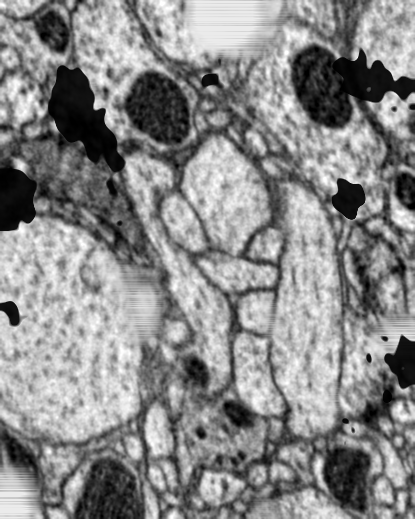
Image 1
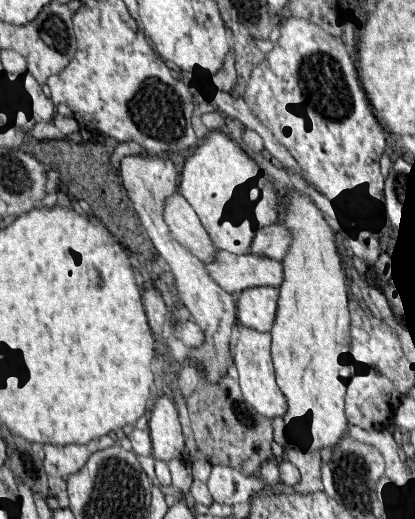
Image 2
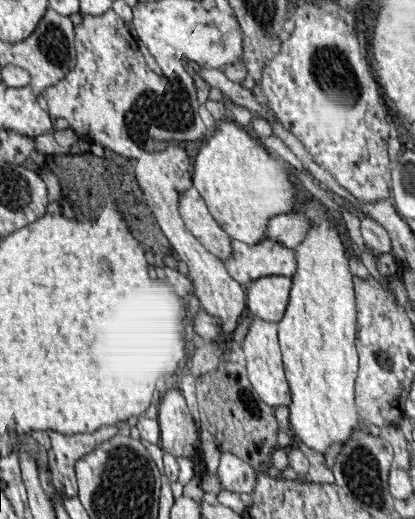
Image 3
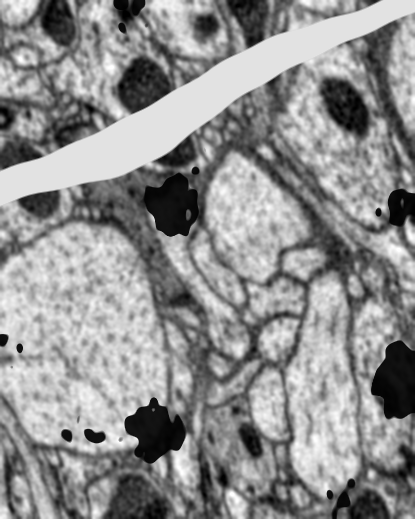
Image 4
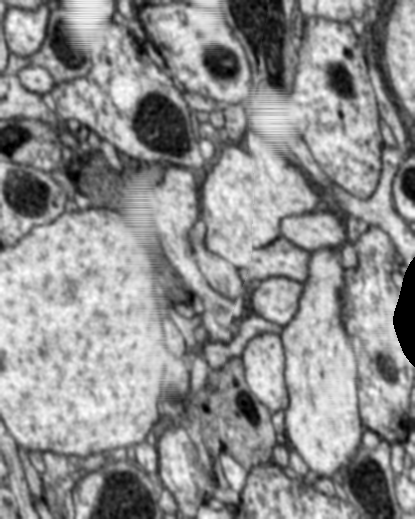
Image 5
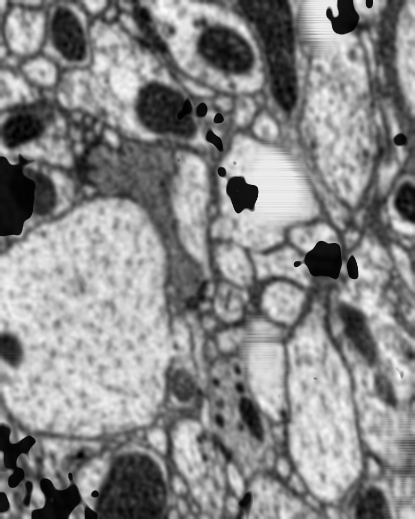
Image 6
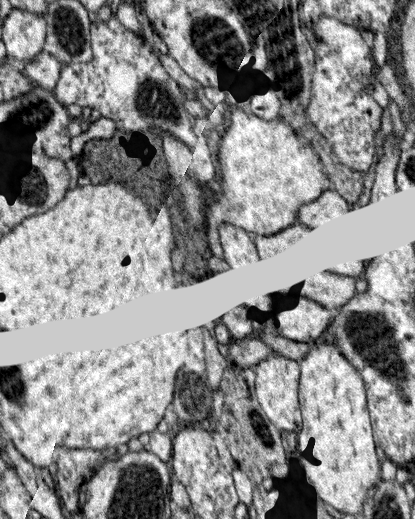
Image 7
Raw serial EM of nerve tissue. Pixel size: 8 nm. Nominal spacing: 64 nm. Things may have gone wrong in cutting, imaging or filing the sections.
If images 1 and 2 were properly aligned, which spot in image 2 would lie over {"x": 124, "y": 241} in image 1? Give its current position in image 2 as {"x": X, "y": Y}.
{"x": 123, "y": 237}

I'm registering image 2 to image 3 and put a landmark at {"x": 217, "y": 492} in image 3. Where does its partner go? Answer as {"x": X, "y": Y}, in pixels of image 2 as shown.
{"x": 211, "y": 504}

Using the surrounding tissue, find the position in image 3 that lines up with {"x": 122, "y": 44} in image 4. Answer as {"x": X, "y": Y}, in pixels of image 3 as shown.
{"x": 129, "y": 75}

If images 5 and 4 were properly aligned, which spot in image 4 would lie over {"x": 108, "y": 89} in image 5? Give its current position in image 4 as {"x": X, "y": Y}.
{"x": 99, "y": 61}

